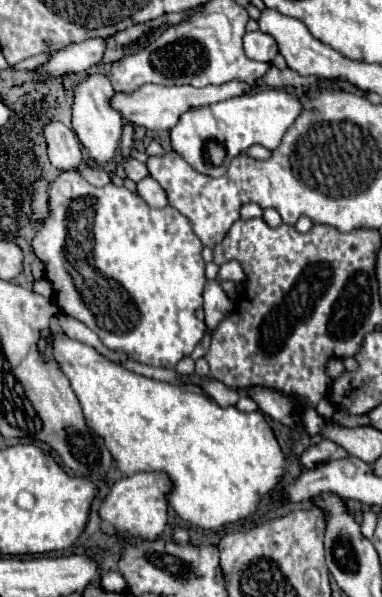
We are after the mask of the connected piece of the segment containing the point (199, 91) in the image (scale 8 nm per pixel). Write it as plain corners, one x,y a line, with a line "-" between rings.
227,82
221,86
203,86
203,88
145,84
143,88
137,88
135,92
115,92
115,96
111,96
111,108
115,108
125,118
125,122
133,126
143,126
147,130
171,130
183,112
239,96
247,90
251,90
251,86
243,82

